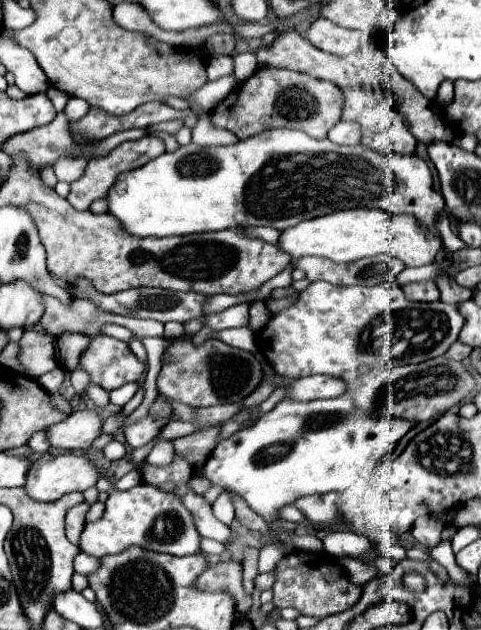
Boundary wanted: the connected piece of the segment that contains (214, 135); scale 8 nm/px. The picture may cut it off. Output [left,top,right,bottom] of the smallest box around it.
[193,111,237,145]

